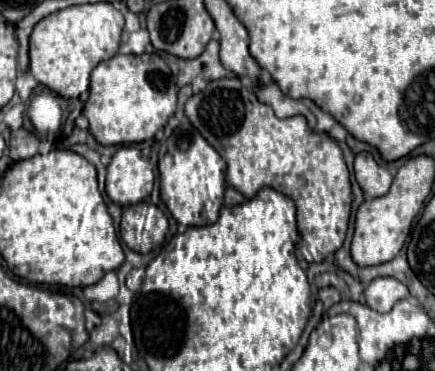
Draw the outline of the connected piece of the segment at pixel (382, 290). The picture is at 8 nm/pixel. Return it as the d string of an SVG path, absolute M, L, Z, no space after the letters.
M374 278L364 290L364 296L366 296L366 304L372 306L374 310L388 312L398 300L410 298L410 292L406 284L402 284L396 278Z

